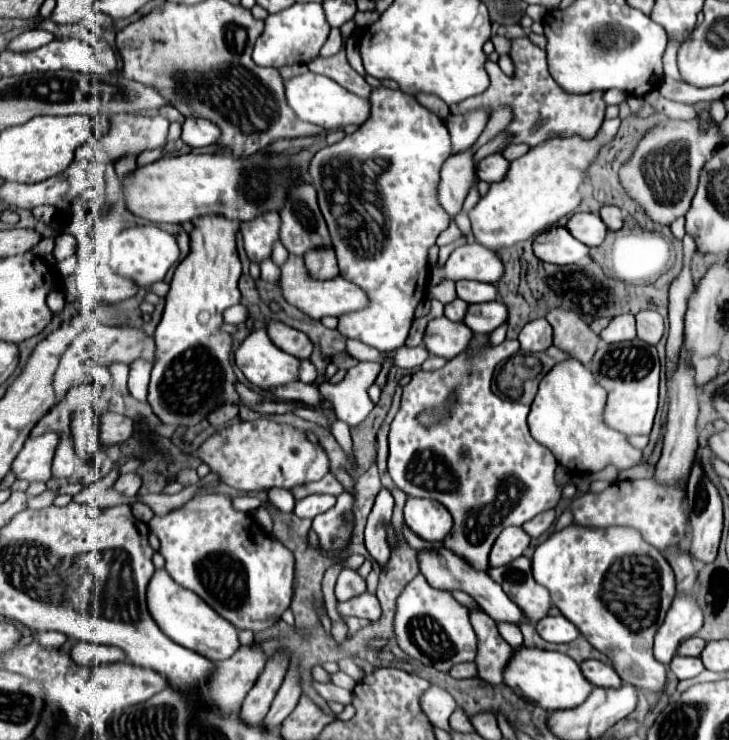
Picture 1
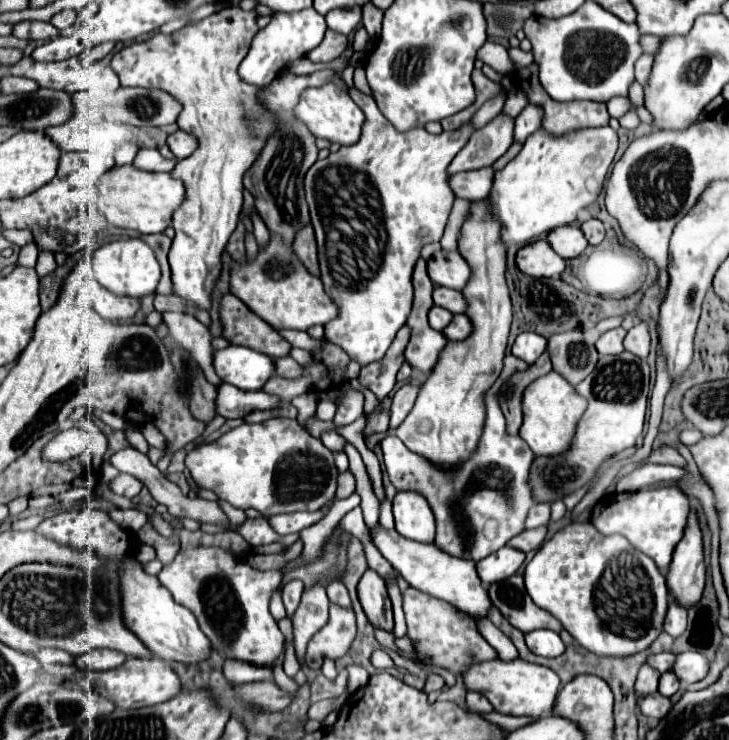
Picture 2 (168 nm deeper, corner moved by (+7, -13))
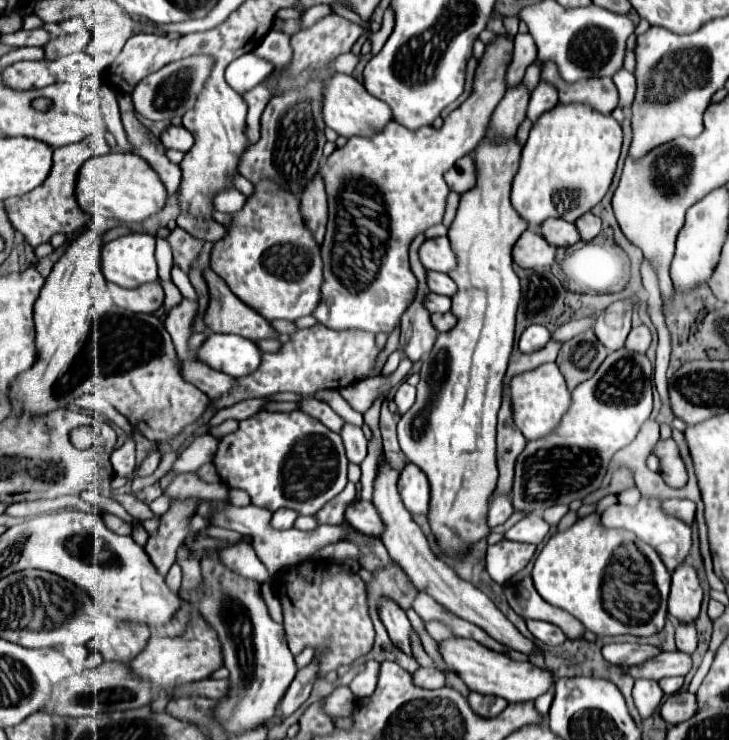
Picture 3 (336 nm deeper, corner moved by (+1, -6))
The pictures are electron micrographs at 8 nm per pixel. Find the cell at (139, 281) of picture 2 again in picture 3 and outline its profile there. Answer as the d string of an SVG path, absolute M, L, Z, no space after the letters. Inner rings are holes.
M128 233L102 247L102 271L106 281L120 287L136 287L156 281L158 265L154 257L156 237L148 233Z

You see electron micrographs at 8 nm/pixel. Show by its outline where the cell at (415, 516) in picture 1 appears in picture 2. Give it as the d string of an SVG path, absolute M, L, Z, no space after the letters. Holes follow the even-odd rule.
M396 492L392 500L392 510L396 530L402 536L426 544L434 540L434 514L430 512L430 506L426 504L424 496L418 496L418 492Z

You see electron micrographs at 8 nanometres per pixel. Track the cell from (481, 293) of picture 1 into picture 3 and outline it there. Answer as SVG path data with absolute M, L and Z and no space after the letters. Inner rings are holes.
M428 273L428 287L432 293L438 293L438 295L446 295L446 297L454 297L454 293L458 291L456 283L444 275L444 273Z

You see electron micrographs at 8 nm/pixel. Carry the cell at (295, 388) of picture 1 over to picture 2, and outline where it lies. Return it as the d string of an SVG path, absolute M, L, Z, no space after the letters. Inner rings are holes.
M226 382L218 386L216 406L218 406L218 414L224 418L244 418L254 410L270 410L270 408L276 408L278 404L280 404L278 396L266 394L262 390L244 392Z

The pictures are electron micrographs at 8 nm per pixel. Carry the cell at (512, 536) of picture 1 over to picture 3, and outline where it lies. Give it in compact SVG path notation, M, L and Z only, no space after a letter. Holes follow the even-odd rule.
M508 539L498 541L488 547L486 553L486 571L496 583L506 583L512 575L526 567L532 559L536 547L530 543L514 543Z

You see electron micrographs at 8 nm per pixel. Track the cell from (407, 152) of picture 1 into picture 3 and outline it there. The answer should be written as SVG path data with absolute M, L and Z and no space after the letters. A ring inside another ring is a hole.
M498 37L496 43L486 47L486 55L476 69L474 93L464 101L452 115L444 119L444 127L422 127L410 131L396 121L390 121L382 131L370 137L352 137L342 149L336 149L322 165L320 177L326 185L328 195L328 229L322 243L322 261L324 261L324 285L322 301L312 313L318 323L344 331L364 331L364 333L386 333L398 327L400 317L408 309L416 293L416 277L408 265L408 247L412 239L424 233L428 227L442 223L446 197L450 187L444 181L444 173L464 155L468 155L484 137L490 115L494 107L506 93L504 73L510 63L512 43L506 37Z

